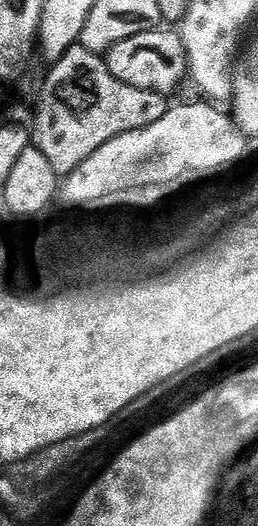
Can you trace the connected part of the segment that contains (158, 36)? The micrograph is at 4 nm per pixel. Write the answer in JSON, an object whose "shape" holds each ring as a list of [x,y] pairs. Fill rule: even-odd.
{"shape":[[[177,31],[141,32],[132,34],[132,38],[124,38],[124,42],[116,42],[104,54],[104,59],[112,78],[124,82],[124,86],[136,86],[136,90],[148,90],[161,96],[169,97],[185,81],[188,76],[186,67],[186,51],[184,42]]]}

